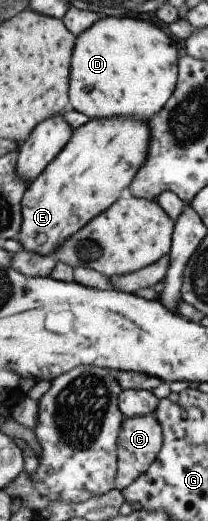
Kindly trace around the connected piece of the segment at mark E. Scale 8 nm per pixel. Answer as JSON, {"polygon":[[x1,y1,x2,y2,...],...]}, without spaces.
{"polygon":[[113,116,105,119,91,118,87,123,80,125,77,129,72,131,71,137,67,143,61,148,61,151,46,165,46,168,34,179,31,180,29,185,25,188,20,201,20,228,19,243,22,245,21,250,37,252,42,256,53,255,54,249,64,241,65,238,72,236,78,229,81,229,88,221,91,221,98,213,105,211,119,196,127,191,127,187,137,170,145,163,150,142,150,127,148,121,145,123,143,120,133,116]]}

